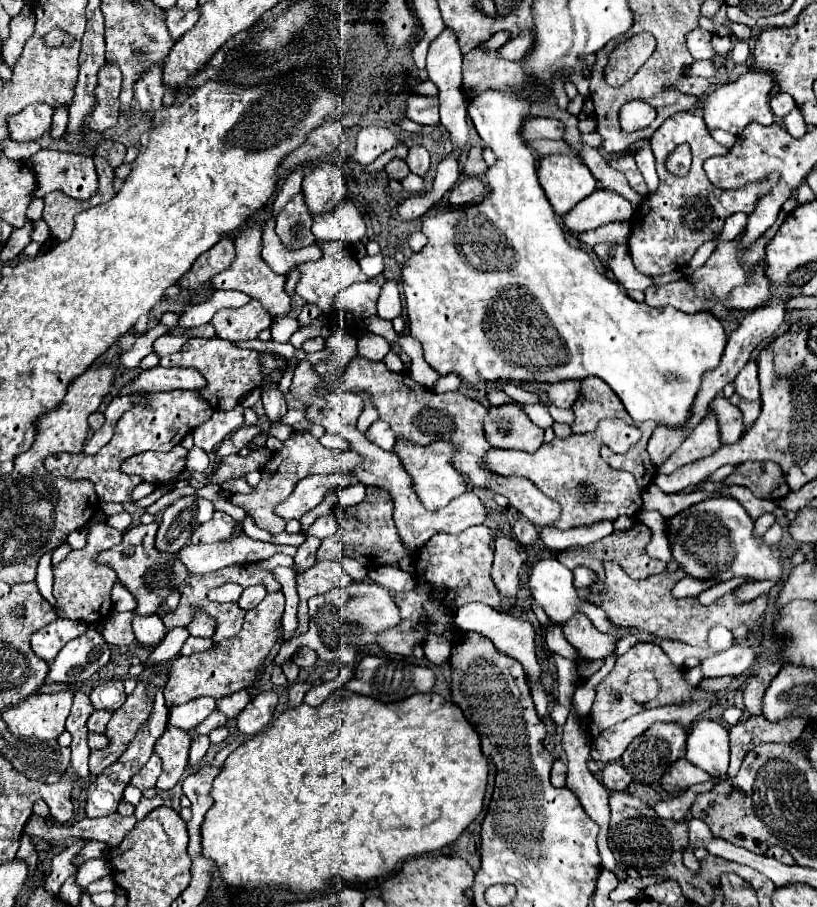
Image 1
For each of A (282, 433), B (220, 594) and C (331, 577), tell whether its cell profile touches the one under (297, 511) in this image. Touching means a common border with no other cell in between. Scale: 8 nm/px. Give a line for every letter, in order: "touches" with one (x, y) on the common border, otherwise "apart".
A: apart
B: apart
C: apart

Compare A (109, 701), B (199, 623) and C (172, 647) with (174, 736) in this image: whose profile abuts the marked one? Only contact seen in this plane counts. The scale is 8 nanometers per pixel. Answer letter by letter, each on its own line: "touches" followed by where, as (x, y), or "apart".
A: apart
B: apart
C: apart

